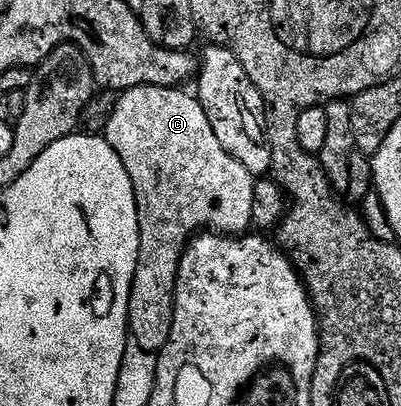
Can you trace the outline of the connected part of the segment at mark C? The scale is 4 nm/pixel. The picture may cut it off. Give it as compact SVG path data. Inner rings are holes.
M143 84L140 88L126 89L115 101L105 139L121 158L125 170L129 170L139 211L139 265L129 298L129 332L134 344L141 346L141 350L158 354L171 335L175 287L183 251L193 237L204 230L210 229L212 233L224 236L237 236L252 227L256 177L245 170L237 158L230 156L221 142L217 142L217 134L213 134L213 126L205 110L192 93L190 96L183 88L158 88Z

